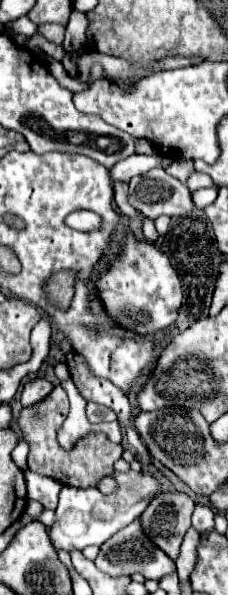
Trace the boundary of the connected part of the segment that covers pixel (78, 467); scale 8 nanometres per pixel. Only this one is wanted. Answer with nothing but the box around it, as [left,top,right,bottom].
[19,386,121,488]

